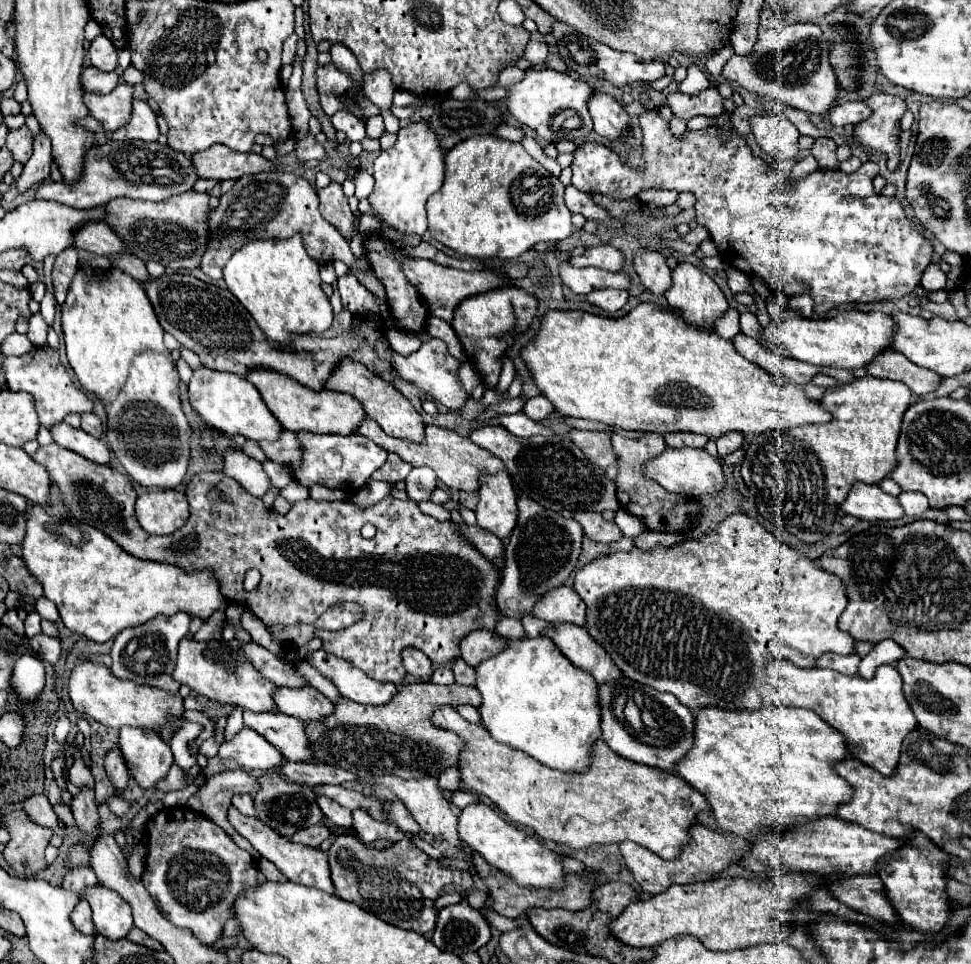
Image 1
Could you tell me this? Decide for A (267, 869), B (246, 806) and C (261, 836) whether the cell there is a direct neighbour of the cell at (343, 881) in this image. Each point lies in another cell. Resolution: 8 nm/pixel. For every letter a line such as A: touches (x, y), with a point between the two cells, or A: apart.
A: apart
B: apart
C: touches (330, 873)

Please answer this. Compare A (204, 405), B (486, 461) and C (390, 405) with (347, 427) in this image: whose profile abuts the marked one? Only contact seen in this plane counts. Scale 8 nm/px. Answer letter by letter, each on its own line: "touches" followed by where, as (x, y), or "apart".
A: touches (264, 402)
B: touches (360, 423)
C: touches (349, 395)

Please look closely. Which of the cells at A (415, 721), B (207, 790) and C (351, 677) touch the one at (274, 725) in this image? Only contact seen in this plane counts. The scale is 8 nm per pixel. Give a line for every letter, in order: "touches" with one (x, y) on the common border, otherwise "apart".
A: touches (308, 741)
B: apart
C: apart

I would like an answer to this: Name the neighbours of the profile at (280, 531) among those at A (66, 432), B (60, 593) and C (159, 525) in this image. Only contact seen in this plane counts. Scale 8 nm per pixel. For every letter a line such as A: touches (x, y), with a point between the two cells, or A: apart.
A: touches (79, 454)
B: touches (153, 561)
C: touches (166, 533)

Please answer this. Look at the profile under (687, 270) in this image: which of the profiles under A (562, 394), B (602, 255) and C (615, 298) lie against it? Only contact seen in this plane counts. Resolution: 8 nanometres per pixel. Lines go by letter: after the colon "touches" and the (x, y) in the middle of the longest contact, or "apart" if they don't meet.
A: touches (689, 323)
B: apart
C: apart

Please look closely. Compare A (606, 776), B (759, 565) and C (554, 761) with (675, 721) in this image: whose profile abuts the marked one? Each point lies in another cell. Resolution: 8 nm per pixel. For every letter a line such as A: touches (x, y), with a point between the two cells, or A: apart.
A: touches (633, 760)
B: touches (658, 690)
C: touches (600, 710)

